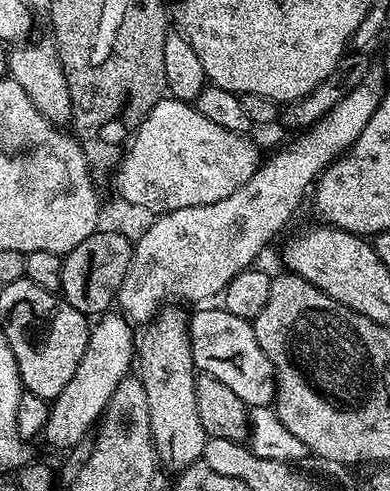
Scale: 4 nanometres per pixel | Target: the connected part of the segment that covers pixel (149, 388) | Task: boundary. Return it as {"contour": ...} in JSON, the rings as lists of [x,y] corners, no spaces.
{"contour":[[[163,306],[157,316],[141,329],[136,344],[136,364],[142,367],[140,379],[148,394],[150,429],[159,465],[171,474],[182,472],[202,459],[207,442],[206,431],[196,410],[196,369],[190,341],[190,316],[182,306]]]}

